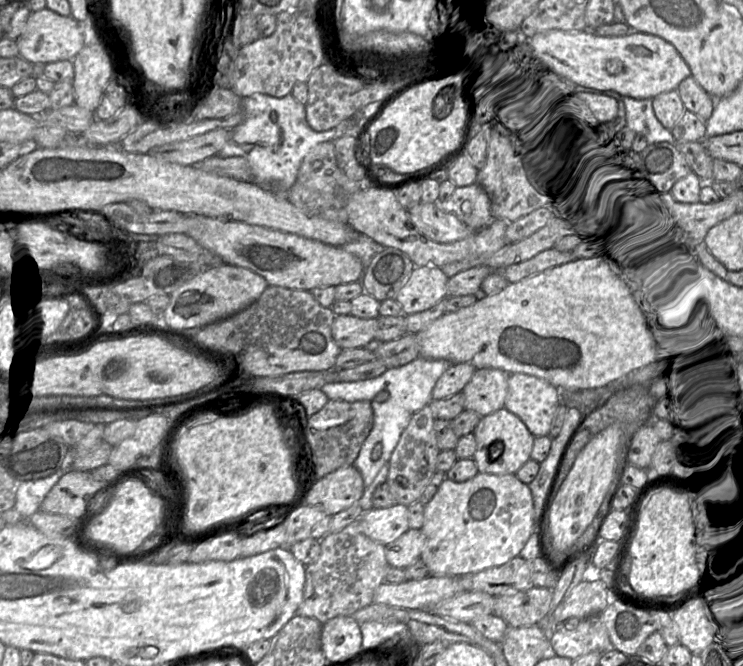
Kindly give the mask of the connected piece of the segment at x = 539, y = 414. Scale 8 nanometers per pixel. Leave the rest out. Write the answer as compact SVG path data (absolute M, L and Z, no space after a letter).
M529 374L509 377L505 408L517 415L536 437L548 436L560 405L560 390L550 382Z

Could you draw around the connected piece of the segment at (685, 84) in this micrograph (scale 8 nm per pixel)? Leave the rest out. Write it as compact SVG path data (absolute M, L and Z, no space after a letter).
M692 76L684 79L676 91L687 111L695 114L704 123L709 119L715 105L715 99L700 87Z

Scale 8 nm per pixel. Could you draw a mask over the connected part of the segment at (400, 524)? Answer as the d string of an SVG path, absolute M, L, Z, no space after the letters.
M397 504L389 508L372 508L360 518L364 533L372 540L388 545L409 528L408 507Z

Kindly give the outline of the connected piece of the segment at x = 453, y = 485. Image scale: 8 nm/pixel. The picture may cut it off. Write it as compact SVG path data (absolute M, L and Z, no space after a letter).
M479 472L476 476L465 482L454 482L446 478L440 485L432 500L425 505L424 524L421 528L425 536L425 546L423 548L420 559L430 570L430 576L436 577L471 575L489 568L504 565L511 559L520 555L521 550L526 545L530 536L534 533L534 519L535 508L532 492L527 484L518 479L516 474L495 475Z

